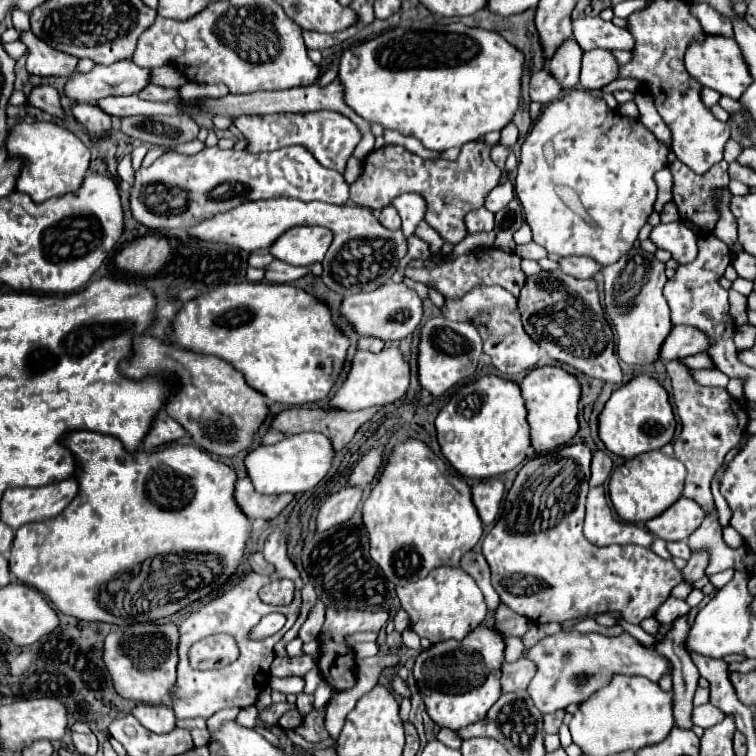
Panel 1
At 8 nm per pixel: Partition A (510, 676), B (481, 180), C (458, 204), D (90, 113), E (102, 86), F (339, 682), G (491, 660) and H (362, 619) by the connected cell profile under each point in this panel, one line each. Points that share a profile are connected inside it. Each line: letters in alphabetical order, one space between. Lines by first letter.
A
B C
D
E
F H
G

